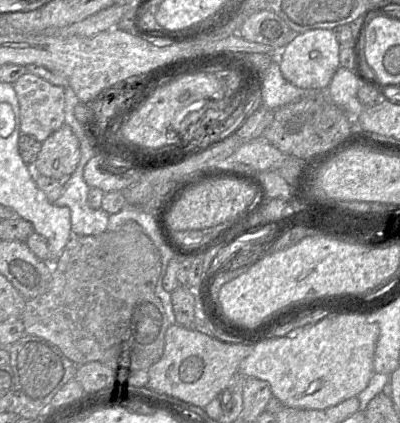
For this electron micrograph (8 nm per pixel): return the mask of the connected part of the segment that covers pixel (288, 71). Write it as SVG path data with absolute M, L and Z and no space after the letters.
M313 29L297 34L276 56L281 73L289 83L304 89L325 89L340 67L339 53L340 44L332 30Z

